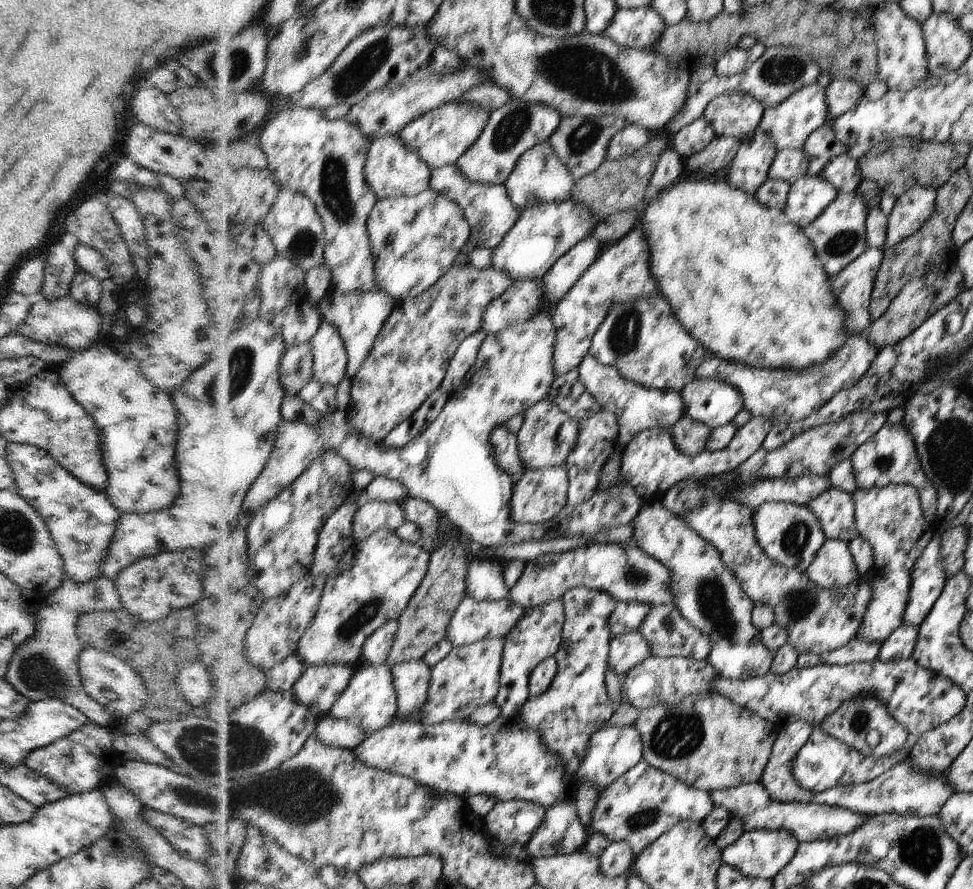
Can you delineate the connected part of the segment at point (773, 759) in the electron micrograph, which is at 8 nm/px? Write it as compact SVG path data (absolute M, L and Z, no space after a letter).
M803 720L781 726L771 750L770 760L759 782L776 802L811 802L814 793L802 788L792 774L792 762L812 732L812 724Z

